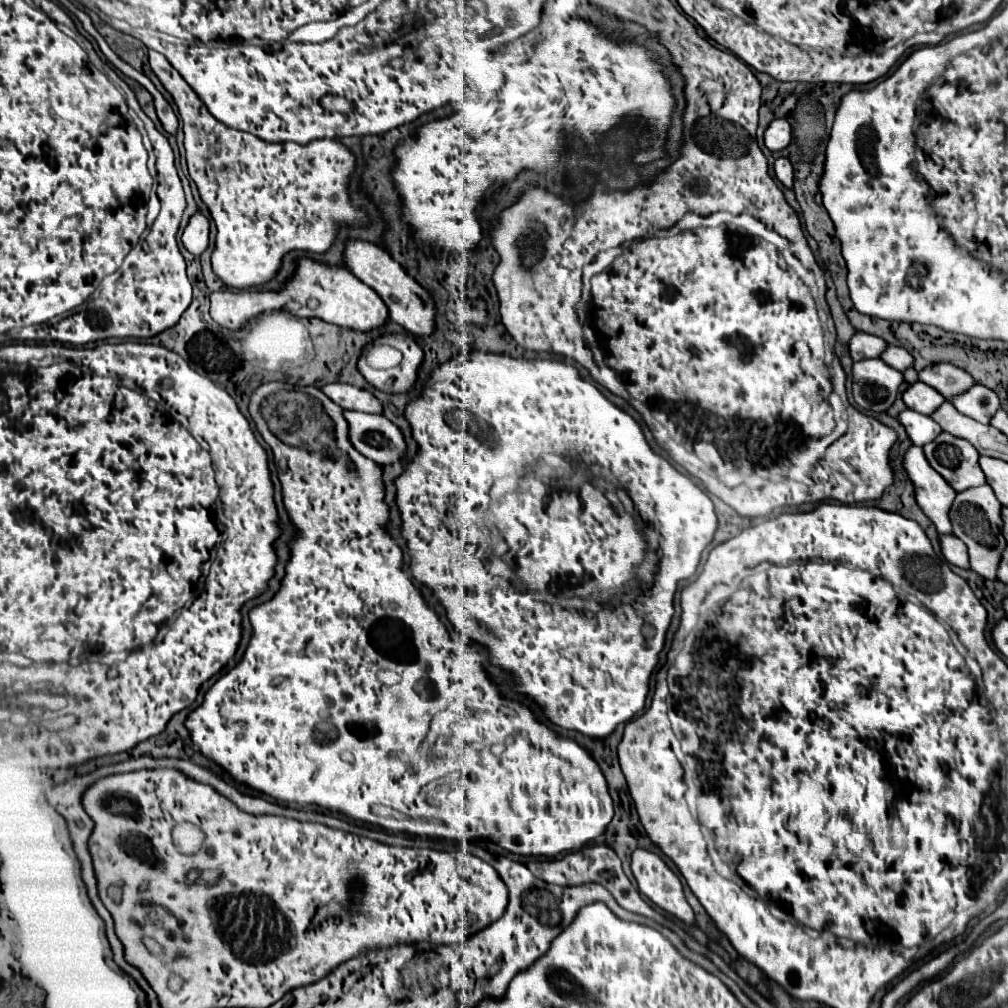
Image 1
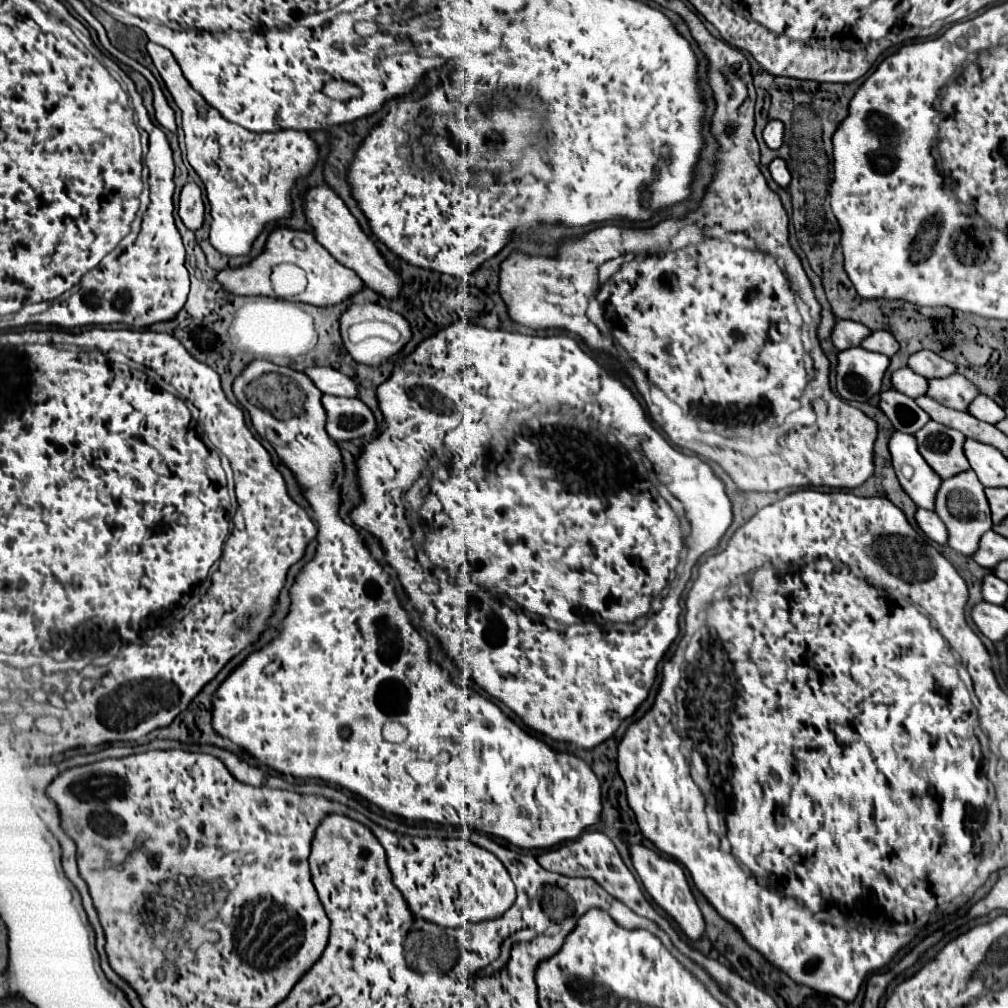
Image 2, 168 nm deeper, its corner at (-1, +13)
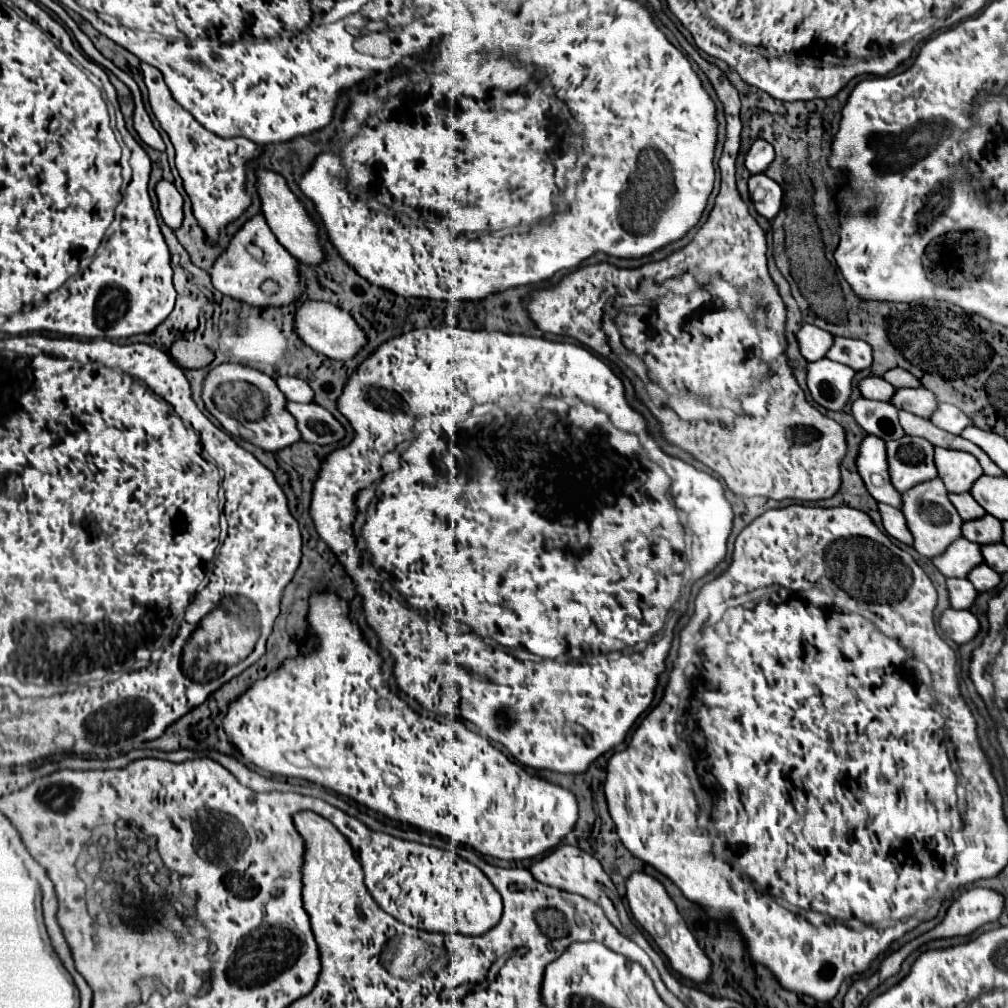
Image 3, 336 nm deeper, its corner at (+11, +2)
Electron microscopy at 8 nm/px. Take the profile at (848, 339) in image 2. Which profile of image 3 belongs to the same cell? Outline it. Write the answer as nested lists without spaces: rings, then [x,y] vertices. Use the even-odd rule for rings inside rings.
[[[803,324],[799,328],[797,342],[799,342],[801,356],[807,358],[807,362],[815,362],[815,360],[821,360],[825,356],[825,352],[831,348],[833,336],[821,328],[815,328],[811,324]]]

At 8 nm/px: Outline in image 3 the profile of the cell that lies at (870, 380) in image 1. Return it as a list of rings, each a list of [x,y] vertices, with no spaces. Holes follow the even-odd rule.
[[[827,358],[807,364],[807,388],[817,404],[827,410],[843,410],[851,394],[855,370]]]

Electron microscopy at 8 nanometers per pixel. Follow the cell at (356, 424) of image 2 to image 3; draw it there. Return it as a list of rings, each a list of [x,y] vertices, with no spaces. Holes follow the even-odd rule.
[[[287,402],[287,412],[295,418],[301,440],[313,444],[333,444],[345,438],[345,428],[319,404]]]

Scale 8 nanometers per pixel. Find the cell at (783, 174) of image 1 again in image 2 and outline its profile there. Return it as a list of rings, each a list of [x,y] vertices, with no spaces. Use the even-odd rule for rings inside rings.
[[[781,157],[773,159],[771,165],[769,165],[769,169],[771,169],[773,179],[775,179],[781,187],[787,187],[787,185],[789,185],[789,181],[791,181],[791,173],[789,173],[789,169],[787,169],[785,159],[781,159]]]

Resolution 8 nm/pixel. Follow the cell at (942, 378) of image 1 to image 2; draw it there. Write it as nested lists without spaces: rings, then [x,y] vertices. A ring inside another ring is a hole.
[[[917,351],[909,357],[909,369],[915,373],[933,379],[933,377],[947,377],[955,373],[955,363],[947,363],[947,359],[941,359],[933,351]]]

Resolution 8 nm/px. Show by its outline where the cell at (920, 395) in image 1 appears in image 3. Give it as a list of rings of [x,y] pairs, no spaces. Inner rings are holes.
[[[869,376],[863,378],[859,382],[859,392],[863,398],[871,398],[871,400],[889,400],[895,392],[895,388],[891,384],[887,384],[883,378],[879,376]]]

